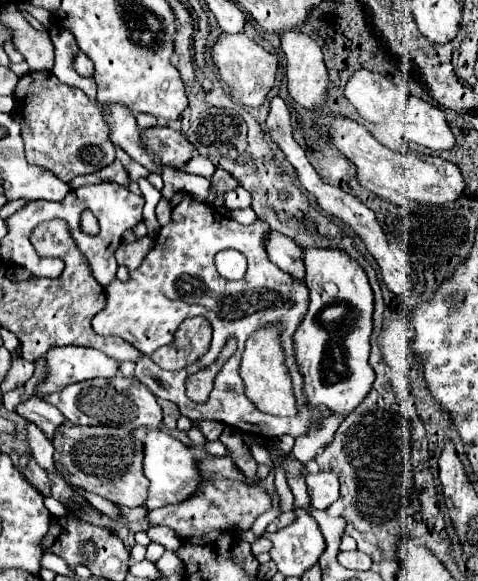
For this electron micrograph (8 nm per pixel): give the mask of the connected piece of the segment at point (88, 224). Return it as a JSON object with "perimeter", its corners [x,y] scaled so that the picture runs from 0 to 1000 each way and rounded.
{"perimeter":[[[178,361],[178,365],[169,368],[169,392],[174,392],[178,399],[186,399],[186,403],[199,403],[199,399],[207,396],[199,372],[195,372],[186,361]]]}

